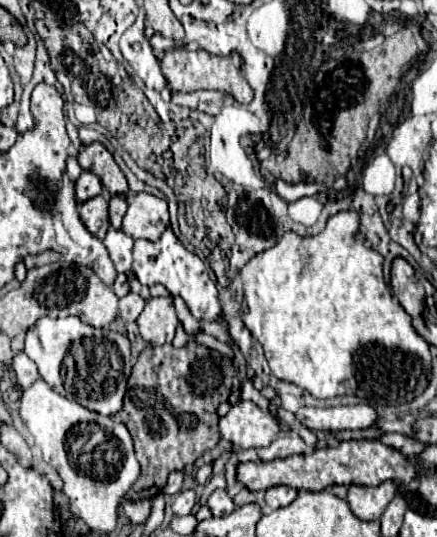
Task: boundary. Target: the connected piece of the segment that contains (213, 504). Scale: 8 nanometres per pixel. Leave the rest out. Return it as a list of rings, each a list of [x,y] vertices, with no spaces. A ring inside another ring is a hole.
[[[217,489],[217,491],[213,491],[213,495],[209,497],[207,505],[209,505],[211,513],[217,515],[217,517],[229,515],[229,513],[235,509],[235,503],[233,503],[233,499],[227,495],[225,489]]]

